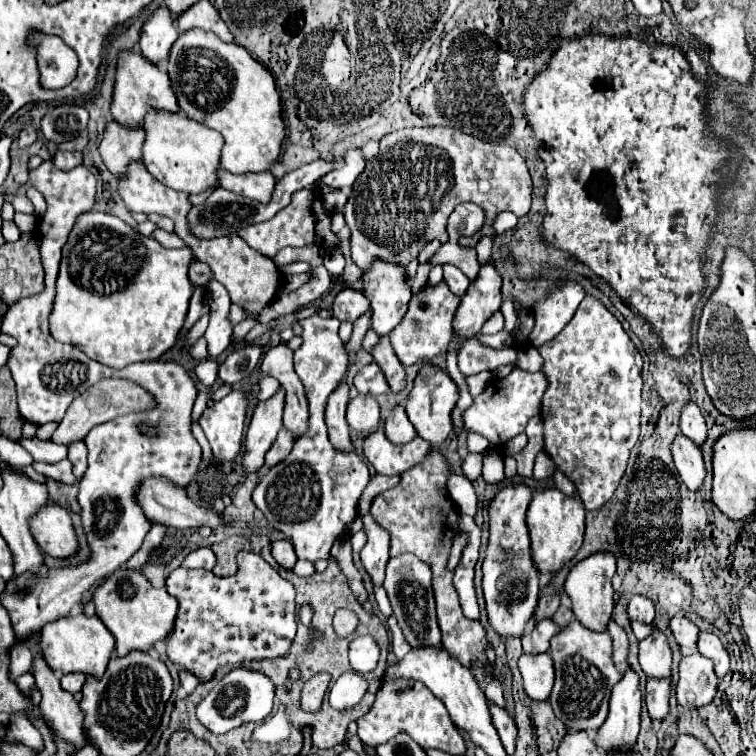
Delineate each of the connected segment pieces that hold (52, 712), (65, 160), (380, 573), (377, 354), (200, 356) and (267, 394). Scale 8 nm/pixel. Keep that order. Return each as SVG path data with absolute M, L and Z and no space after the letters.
M40 653L34 655L30 673L36 681L38 691L42 693L40 711L44 715L44 719L52 725L56 735L70 741L78 749L84 747L88 741L86 741L84 727L82 727L84 715L80 711L80 705L74 701L74 697L70 693L66 693L60 687L60 679L46 665L46 661Z
M56 151L54 165L62 171L70 171L70 169L82 165L82 153L80 151Z
M364 515L362 519L362 529L368 537L364 549L360 551L360 559L366 567L366 571L372 577L372 583L382 585L384 581L384 569L390 559L388 555L388 531L382 531L382 527L372 519L372 515Z
M388 337L380 339L380 345L372 351L372 357L380 365L382 373L386 375L390 391L400 393L406 387L406 373L404 373L404 367L400 365L400 361L396 359L396 355L392 351Z
M200 337L200 339L192 345L190 355L192 355L194 359L198 359L198 361L204 361L204 359L208 357L208 347L206 347L206 339L204 339L204 337Z
M266 377L266 379L260 381L260 393L256 395L256 399L258 401L268 401L272 395L276 395L276 391L278 391L278 381Z

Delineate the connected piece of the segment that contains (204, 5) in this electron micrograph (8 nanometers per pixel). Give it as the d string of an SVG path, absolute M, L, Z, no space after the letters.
M198 1L188 11L184 11L184 15L180 15L176 21L178 21L178 29L180 31L202 29L202 31L216 33L226 43L232 43L234 41L232 33L228 31L226 23L220 19L218 11L212 7L210 1Z

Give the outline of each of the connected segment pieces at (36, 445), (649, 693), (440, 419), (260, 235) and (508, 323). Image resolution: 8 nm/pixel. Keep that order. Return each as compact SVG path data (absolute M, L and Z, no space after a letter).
M21 436L19 442L25 449L28 449L28 453L34 457L34 461L56 463L56 461L62 461L68 451L66 445L56 445L52 441L40 441L36 436L31 438Z
M652 679L646 681L646 707L652 719L662 721L668 715L668 699L670 699L672 679Z
M426 365L418 371L418 377L414 381L414 389L410 391L408 403L406 403L406 413L410 423L414 425L418 437L422 437L424 441L428 441L430 445L440 445L448 439L448 435L454 429L452 423L452 409L458 401L458 387L456 383L448 377L446 369L442 367L434 367L434 365Z
M300 189L292 195L292 201L288 207L284 207L276 217L272 217L270 221L258 223L258 225L250 225L238 231L238 235L260 255L274 259L276 253L284 247L304 247L304 245L314 245L314 243L322 243L326 249L334 249L336 247L336 237L330 231L330 217L328 211L324 209L322 197L316 193L316 189Z
M503 300L500 311L502 312L504 317L504 330L510 333L514 329L517 321L517 314L515 312L512 300Z

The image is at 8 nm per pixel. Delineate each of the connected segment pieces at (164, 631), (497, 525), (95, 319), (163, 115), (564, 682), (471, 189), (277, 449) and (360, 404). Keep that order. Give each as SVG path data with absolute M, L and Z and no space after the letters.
M128 569L114 571L94 591L92 601L96 605L96 615L108 627L108 631L116 637L118 657L124 657L132 651L148 653L150 649L154 649L154 643L168 639L174 627L176 611L178 611L178 603L172 595L168 595L166 587L154 589L142 573L128 571Z
M526 485L502 487L490 503L490 541L482 565L482 589L486 597L486 611L490 625L502 637L520 637L526 621L532 617L538 603L538 571L532 565L530 537L526 527L526 509L532 501L532 491Z
M90 211L80 215L80 219L76 221L76 227L72 229L72 235L68 237L64 249L62 249L62 263L60 263L60 275L58 275L58 287L56 287L56 301L54 301L54 309L50 315L50 333L60 341L60 343L70 343L76 345L80 351L84 351L90 359L96 359L98 363L104 363L112 369L122 369L130 363L138 363L138 361L154 361L160 355L164 355L168 349L172 349L178 341L178 333L184 325L186 313L188 313L188 301L192 297L192 283L188 279L188 265L192 263L194 253L190 247L182 247L182 249L166 249L162 247L158 241L154 241L152 237L144 237L136 231L134 237L134 229L130 225L126 225L122 219L114 217L114 215L106 215L106 213L98 213L98 211Z
M150 111L146 115L146 141L144 141L144 165L146 169L164 185L184 193L204 193L206 189L216 189L216 171L220 169L220 151L224 139L218 131L194 123L182 113Z
M578 621L564 627L554 639L550 655L556 667L556 683L550 695L554 715L574 731L596 731L602 727L608 715L608 699L612 687L622 679L622 673L612 663L610 635L594 633L582 627Z
M414 127L394 131L380 141L376 159L356 179L354 191L344 207L346 223L352 229L352 261L362 271L368 271L372 259L384 259L386 263L396 263L402 267L408 265L418 257L426 243L434 239L440 243L448 241L446 221L452 209L464 201L472 201L486 211L486 223L482 231L478 231L474 237L466 237L464 247L476 247L484 235L496 235L492 223L500 211L512 211L516 217L524 217L530 211L530 195L532 179L528 165L514 147L490 145L452 127Z
M282 427L282 431L278 433L272 449L270 449L268 455L266 455L266 467L272 467L272 465L276 465L278 461L282 461L282 459L292 451L292 445L294 445L294 435L292 435L292 431L288 431L288 429Z
M358 395L350 399L348 411L346 411L346 421L352 429L362 431L362 433L372 433L376 431L380 423L380 407L374 397L368 395Z

